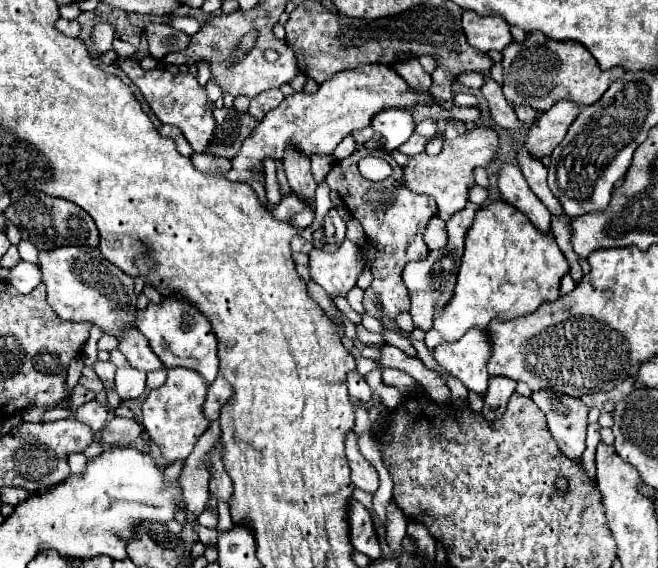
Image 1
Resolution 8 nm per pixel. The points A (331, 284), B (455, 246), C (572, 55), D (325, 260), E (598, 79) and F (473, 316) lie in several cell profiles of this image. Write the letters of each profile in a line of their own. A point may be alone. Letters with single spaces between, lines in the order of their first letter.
A D
B
C E
F

